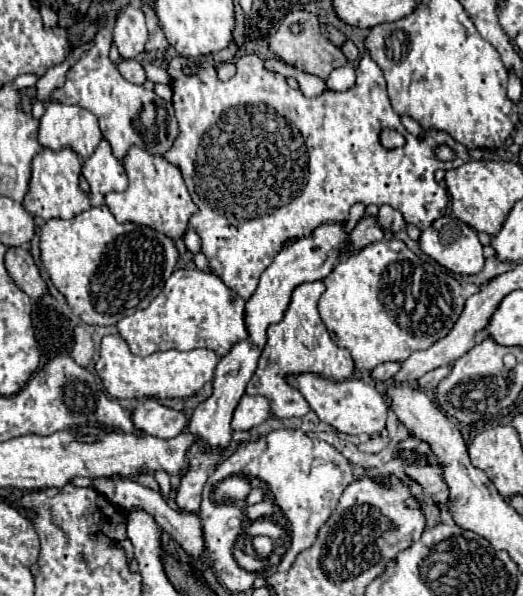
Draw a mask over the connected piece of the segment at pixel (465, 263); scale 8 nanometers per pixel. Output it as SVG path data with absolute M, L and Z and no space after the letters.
M440 218L436 220L430 228L422 230L420 234L420 248L424 254L428 254L432 260L436 260L440 266L448 268L450 272L456 274L478 274L484 268L484 254L482 254L482 244L476 236L476 232L468 226L462 224L456 218Z

